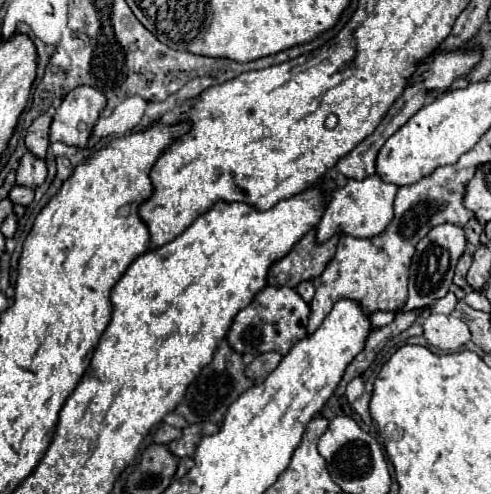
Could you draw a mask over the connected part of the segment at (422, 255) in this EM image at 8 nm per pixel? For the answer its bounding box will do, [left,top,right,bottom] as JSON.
[402,224,466,310]

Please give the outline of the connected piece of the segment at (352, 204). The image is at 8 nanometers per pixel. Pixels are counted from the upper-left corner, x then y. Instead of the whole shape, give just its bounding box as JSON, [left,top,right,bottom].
[316,174,398,244]

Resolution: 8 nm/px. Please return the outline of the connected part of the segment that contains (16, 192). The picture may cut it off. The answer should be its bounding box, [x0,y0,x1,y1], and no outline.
[8,186,34,206]

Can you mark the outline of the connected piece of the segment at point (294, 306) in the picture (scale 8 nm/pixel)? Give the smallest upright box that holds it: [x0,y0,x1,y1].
[226,286,310,356]

